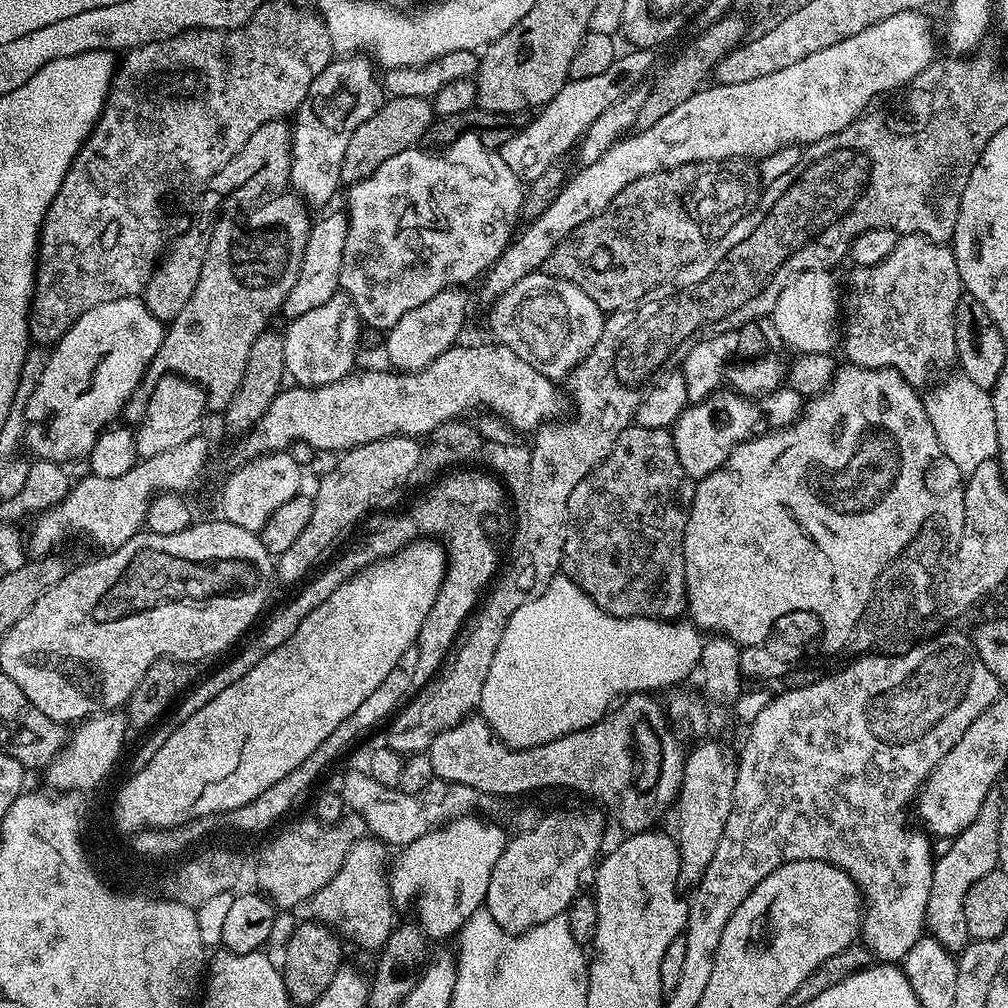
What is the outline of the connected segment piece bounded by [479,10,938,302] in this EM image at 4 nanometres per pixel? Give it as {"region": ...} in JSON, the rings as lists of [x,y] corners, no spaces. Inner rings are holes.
{"region":[[[920,10],[899,12],[885,20],[874,22],[874,26],[866,26],[861,32],[842,42],[834,42],[834,46],[826,46],[826,50],[818,50],[818,54],[809,54],[808,57],[802,58],[802,62],[794,62],[785,66],[783,70],[774,70],[774,74],[762,74],[753,78],[751,82],[709,83],[690,98],[686,98],[682,106],[674,106],[674,110],[670,110],[666,118],[658,118],[654,126],[633,131],[623,140],[617,140],[614,146],[610,146],[610,150],[606,150],[606,154],[602,154],[602,158],[598,158],[598,162],[583,165],[579,169],[581,172],[561,187],[560,193],[548,203],[540,216],[519,229],[518,235],[508,245],[507,250],[492,263],[483,277],[479,285],[481,298],[488,300],[487,302],[495,302],[499,296],[506,294],[506,290],[510,290],[510,286],[514,286],[514,282],[522,282],[522,278],[526,278],[532,272],[541,271],[547,259],[554,254],[554,248],[572,230],[606,211],[611,205],[611,200],[635,179],[658,174],[660,171],[670,171],[674,167],[711,162],[710,160],[732,162],[735,156],[763,158],[774,154],[780,148],[792,145],[807,146],[830,134],[838,134],[843,128],[860,119],[869,107],[867,104],[875,96],[903,89],[937,59],[938,40],[937,37],[936,40],[932,37],[932,24],[924,14]]]}

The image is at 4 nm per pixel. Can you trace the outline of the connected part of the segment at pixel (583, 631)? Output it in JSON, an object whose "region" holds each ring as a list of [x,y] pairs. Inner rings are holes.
{"region":[[[557,574],[543,594],[526,602],[526,606],[518,606],[518,610],[514,610],[514,614],[502,634],[502,642],[498,642],[494,662],[490,662],[490,674],[486,674],[486,686],[482,686],[479,715],[511,748],[542,746],[551,740],[569,736],[572,732],[581,732],[583,728],[591,728],[593,724],[604,719],[606,713],[613,707],[612,699],[616,695],[615,700],[621,694],[648,692],[644,684],[652,684],[652,680],[648,680],[648,660],[652,660],[652,652],[656,652],[656,640],[660,640],[660,636],[656,636],[656,618],[632,616],[628,620],[623,620],[614,614],[606,614],[606,610],[599,608],[568,576]]]}

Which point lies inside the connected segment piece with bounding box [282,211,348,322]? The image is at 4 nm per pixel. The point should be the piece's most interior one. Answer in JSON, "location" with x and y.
{"location":[319,276]}

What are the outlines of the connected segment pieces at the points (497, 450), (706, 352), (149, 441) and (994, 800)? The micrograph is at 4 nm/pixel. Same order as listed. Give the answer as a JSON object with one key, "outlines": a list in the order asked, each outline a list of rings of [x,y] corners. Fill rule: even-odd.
{"outlines":[[[[451,420],[429,433],[426,442],[424,460],[430,471],[445,471],[461,464],[481,464],[501,478],[501,481],[511,490],[523,491],[529,480],[530,458],[532,449],[529,445],[506,444],[496,440],[484,440],[483,436],[466,423],[466,420]]],[[[757,319],[740,328],[698,341],[686,354],[683,367],[700,368],[703,364],[709,364],[716,368],[722,379],[728,380],[729,389],[739,392],[741,396],[762,398],[785,383],[786,360],[784,364],[780,348],[782,341],[771,319]]],[[[167,376],[159,377],[155,381],[156,389],[148,396],[148,405],[144,408],[144,425],[135,433],[136,454],[137,457],[145,458],[162,454],[162,450],[171,450],[174,446],[182,446],[182,442],[190,442],[190,438],[201,435],[200,423],[204,420],[206,413],[206,397],[204,389],[193,380],[188,380],[185,376]]],[[[992,789],[990,794],[986,796],[986,800],[979,810],[978,818],[962,831],[949,843],[951,844],[940,857],[935,859],[931,874],[930,895],[927,899],[925,927],[929,935],[935,937],[936,940],[942,942],[944,946],[951,952],[961,951],[970,940],[969,930],[966,925],[965,898],[966,894],[978,879],[985,877],[986,874],[997,869],[998,862],[998,829],[1001,821],[1001,810],[1005,807],[1005,800],[999,793],[999,789]]]]}

